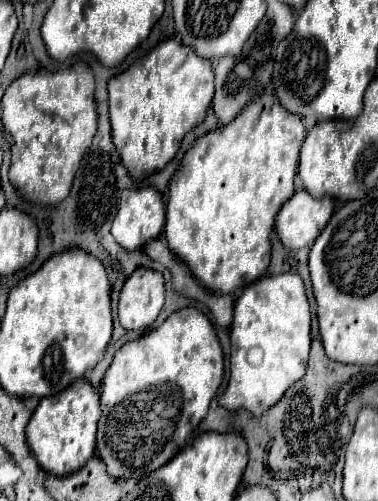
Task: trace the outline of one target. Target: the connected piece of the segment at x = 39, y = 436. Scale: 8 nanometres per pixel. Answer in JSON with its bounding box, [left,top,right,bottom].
[27,378,101,476]

